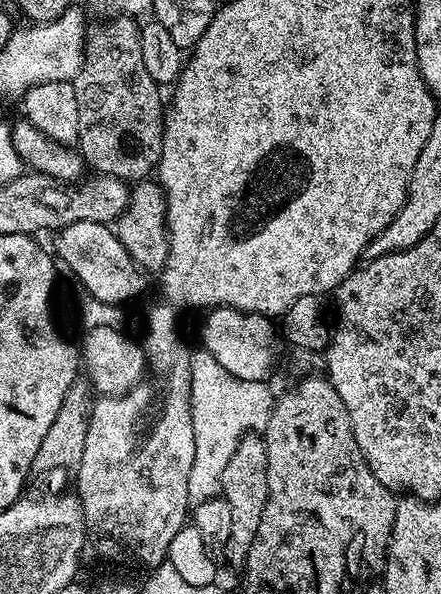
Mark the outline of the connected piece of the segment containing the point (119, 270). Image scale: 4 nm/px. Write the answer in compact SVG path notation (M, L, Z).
M80 220L76 224L68 224L57 231L58 253L57 260L64 261L70 266L71 275L86 282L84 290L100 301L108 304L127 304L137 294L146 290L146 278L142 267L135 264L132 256L120 244L117 233L107 223Z

